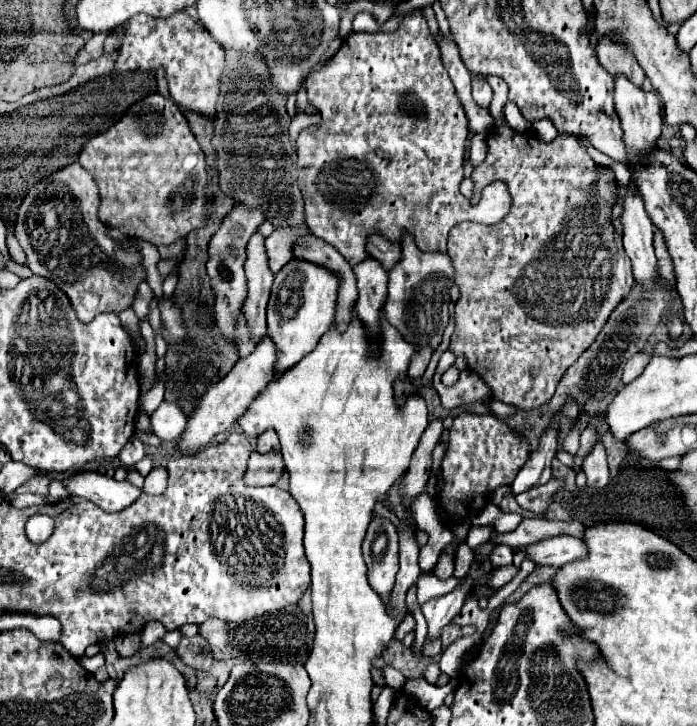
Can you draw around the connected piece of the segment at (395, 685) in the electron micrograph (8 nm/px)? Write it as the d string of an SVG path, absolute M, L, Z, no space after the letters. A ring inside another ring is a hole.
M390 665L382 667L380 671L382 671L382 677L384 677L386 685L390 685L392 689L400 689L406 683L406 677L400 671L396 671L394 667L390 667Z

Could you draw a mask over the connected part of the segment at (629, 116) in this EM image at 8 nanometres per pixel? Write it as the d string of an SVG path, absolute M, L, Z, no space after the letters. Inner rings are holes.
M616 75L614 77L614 105L616 113L620 115L622 129L624 129L624 141L628 145L628 157L632 163L638 159L640 153L648 155L652 147L656 147L656 139L660 137L660 127L662 127L662 107L660 99L654 91L644 91L630 83L626 75Z

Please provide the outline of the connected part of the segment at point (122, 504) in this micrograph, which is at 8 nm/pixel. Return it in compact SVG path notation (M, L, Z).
M84 471L66 481L66 489L70 495L84 497L108 513L124 511L140 497L140 489L130 485L128 481L116 481L98 471Z

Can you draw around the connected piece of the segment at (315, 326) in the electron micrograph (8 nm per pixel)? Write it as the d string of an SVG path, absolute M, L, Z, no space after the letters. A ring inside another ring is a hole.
M302 259L288 261L276 273L268 303L268 335L278 347L278 373L284 373L292 365L296 365L302 355L308 355L334 323L338 287L340 279L338 275L334 275L334 271L326 271L326 267L318 267L316 263Z

